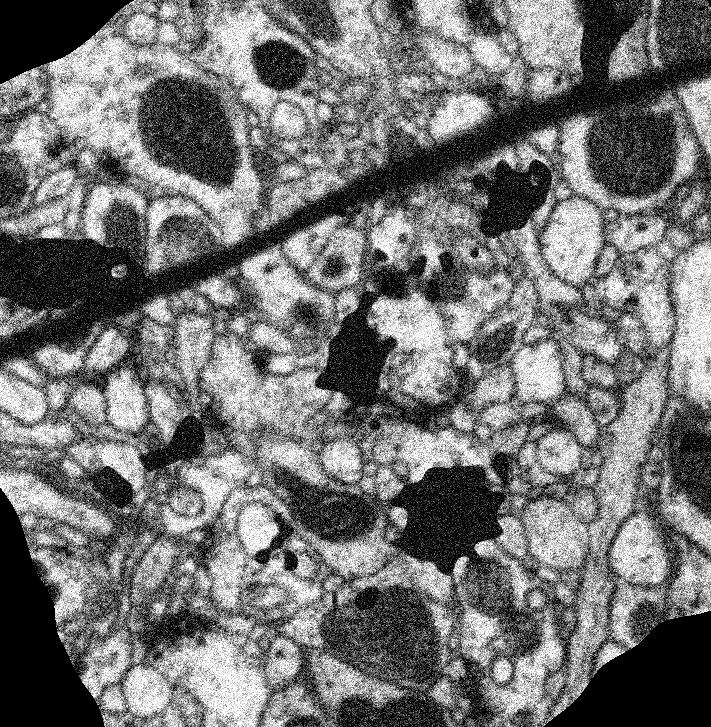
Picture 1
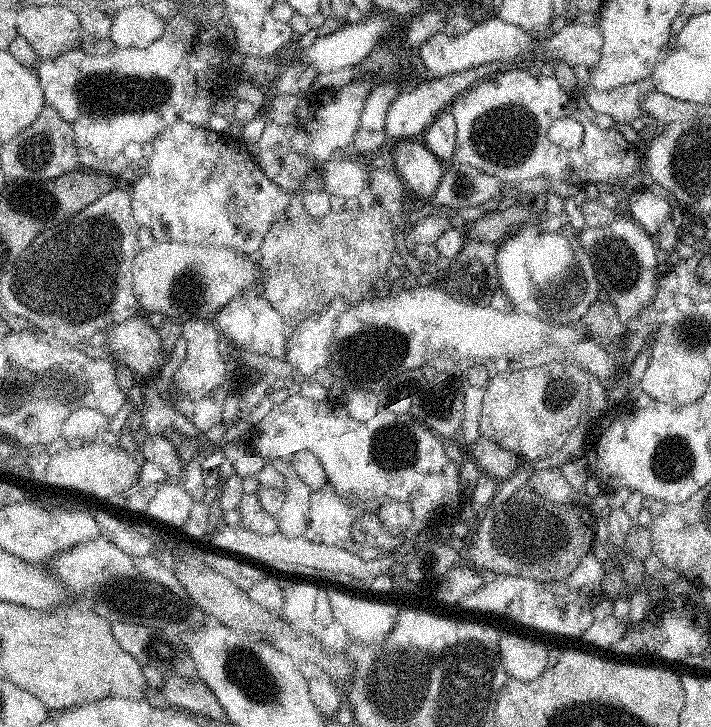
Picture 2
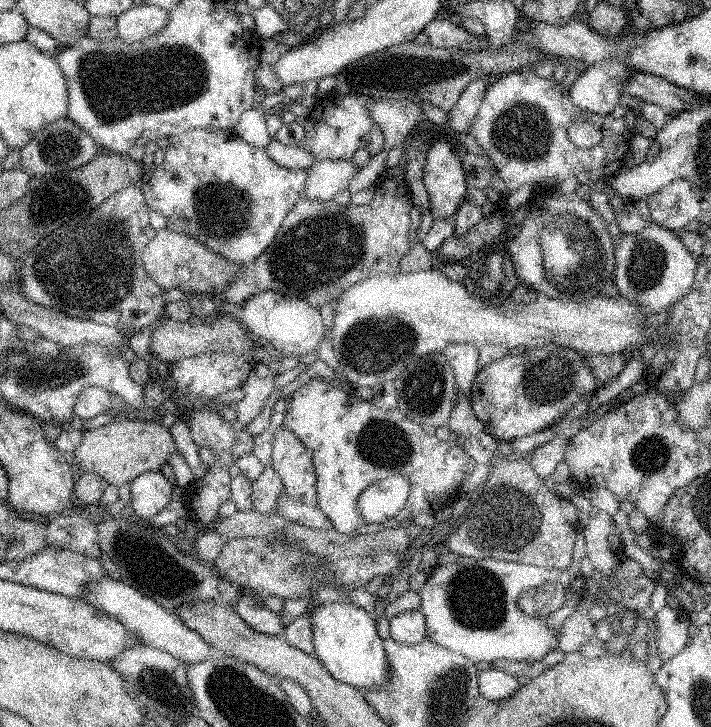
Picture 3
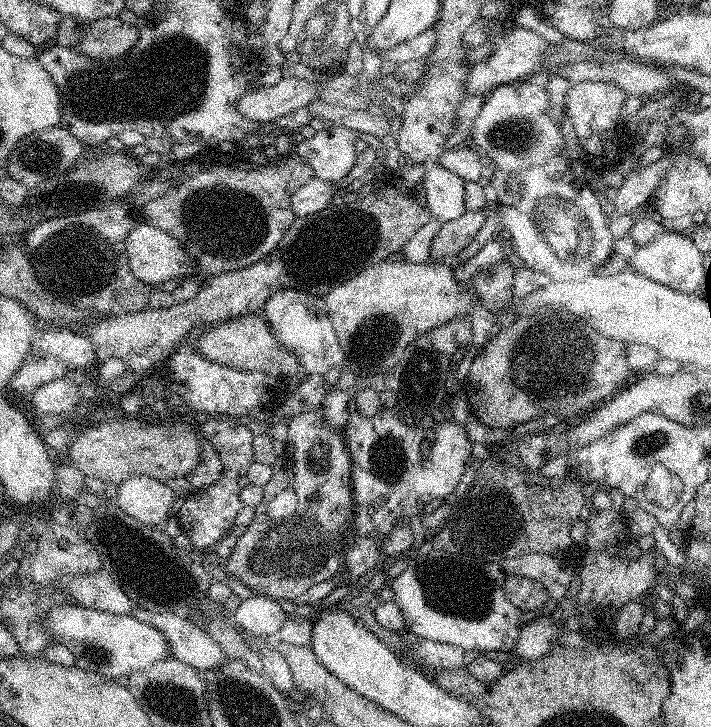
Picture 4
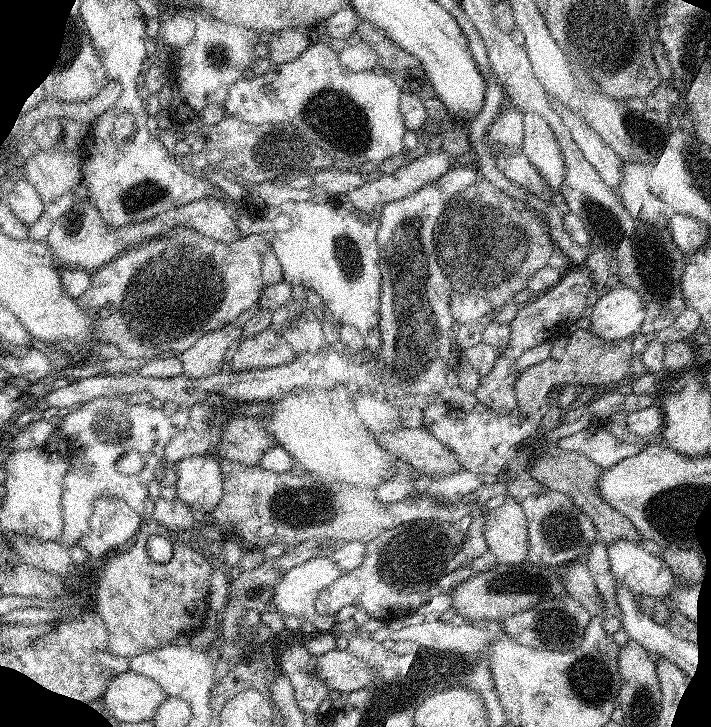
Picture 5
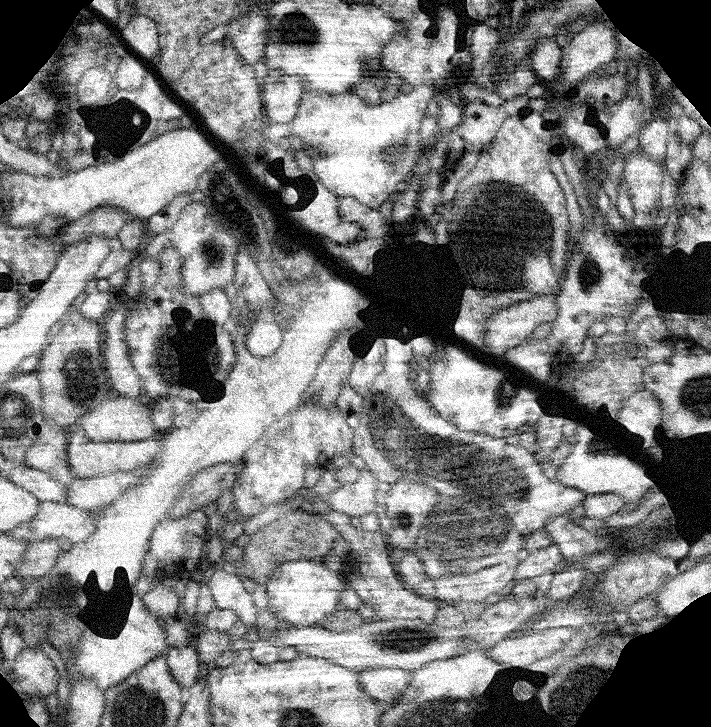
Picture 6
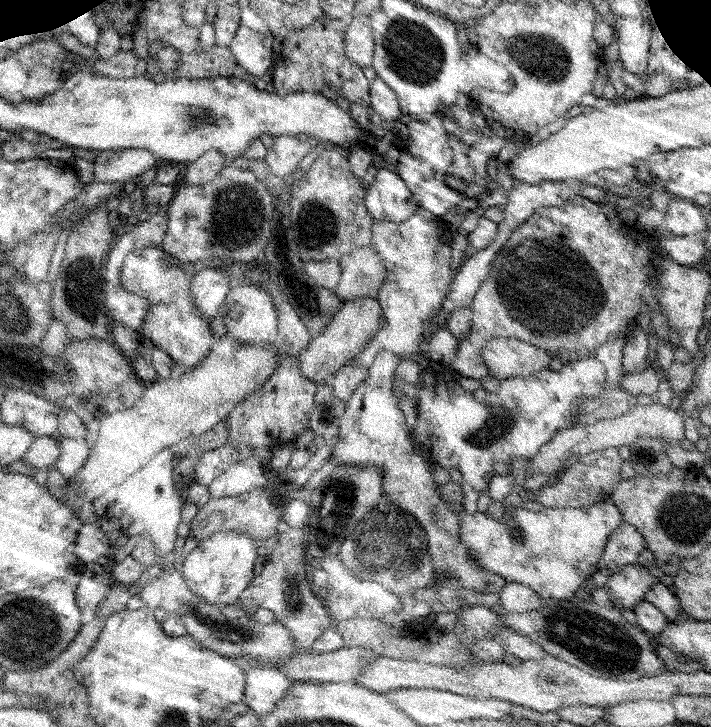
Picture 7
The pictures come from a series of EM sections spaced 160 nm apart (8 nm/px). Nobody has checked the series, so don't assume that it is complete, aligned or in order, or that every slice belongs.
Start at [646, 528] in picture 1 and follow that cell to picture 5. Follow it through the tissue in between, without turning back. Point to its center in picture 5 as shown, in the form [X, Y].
[693, 430]

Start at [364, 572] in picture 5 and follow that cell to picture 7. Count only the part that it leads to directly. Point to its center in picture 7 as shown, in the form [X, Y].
[178, 325]

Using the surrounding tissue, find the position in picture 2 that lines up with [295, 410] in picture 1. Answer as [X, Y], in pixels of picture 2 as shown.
[311, 296]

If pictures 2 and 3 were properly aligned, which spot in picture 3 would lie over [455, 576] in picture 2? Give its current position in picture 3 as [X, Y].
[444, 557]

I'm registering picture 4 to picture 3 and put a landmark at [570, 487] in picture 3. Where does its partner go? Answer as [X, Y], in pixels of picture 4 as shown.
[567, 479]

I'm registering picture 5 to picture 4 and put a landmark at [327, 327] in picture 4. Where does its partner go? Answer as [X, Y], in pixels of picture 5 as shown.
[373, 445]

